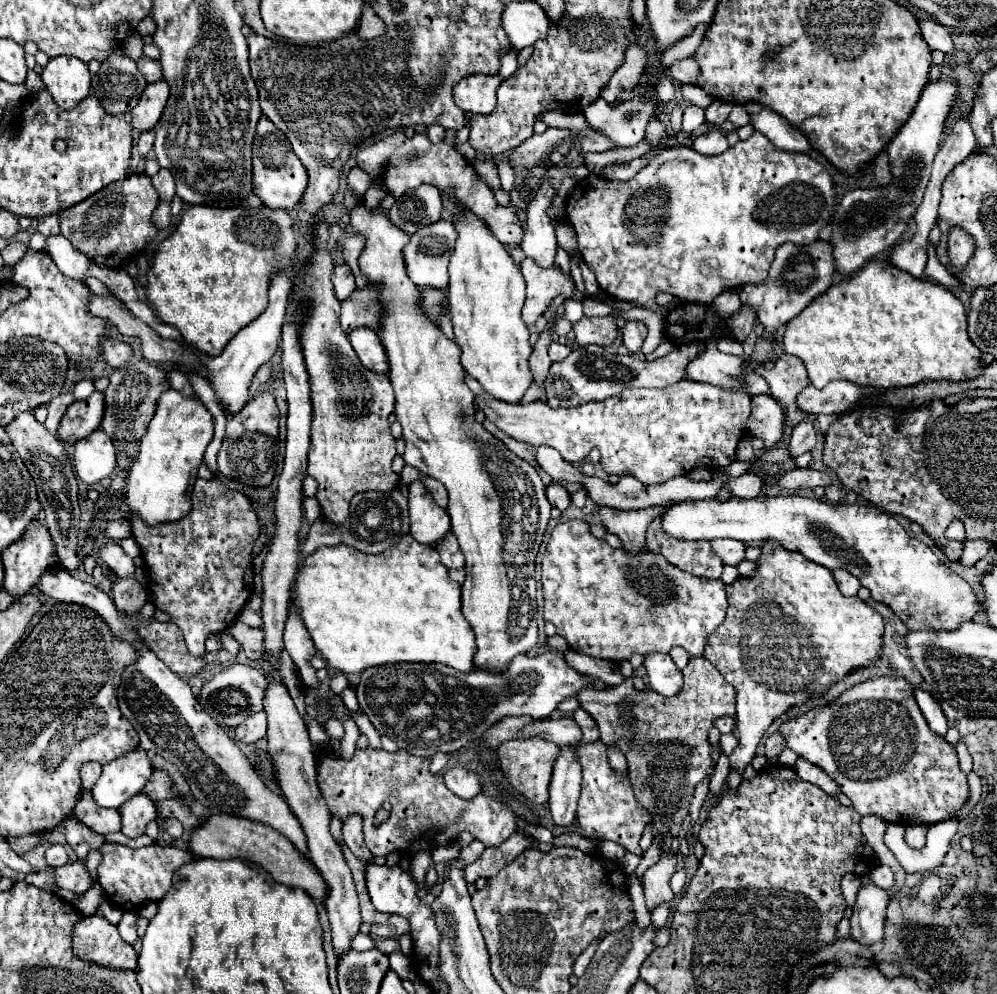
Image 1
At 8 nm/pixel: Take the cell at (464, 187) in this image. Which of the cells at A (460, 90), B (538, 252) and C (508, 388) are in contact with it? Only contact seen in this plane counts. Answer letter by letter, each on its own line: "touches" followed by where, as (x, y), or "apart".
A: apart
B: touches (523, 236)
C: touches (484, 224)

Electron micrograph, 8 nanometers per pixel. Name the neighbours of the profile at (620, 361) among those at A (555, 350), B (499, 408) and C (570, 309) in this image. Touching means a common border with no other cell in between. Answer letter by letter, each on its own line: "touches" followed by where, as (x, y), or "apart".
A: touches (565, 357)
B: touches (612, 396)
C: apart

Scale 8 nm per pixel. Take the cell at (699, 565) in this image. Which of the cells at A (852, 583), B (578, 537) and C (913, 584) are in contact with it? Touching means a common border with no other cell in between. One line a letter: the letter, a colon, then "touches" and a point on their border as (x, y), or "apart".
A: apart
B: touches (680, 568)
C: touches (677, 537)

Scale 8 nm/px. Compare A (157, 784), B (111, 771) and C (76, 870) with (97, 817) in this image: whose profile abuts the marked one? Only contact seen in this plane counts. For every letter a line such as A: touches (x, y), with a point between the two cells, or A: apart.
A: apart
B: touches (99, 805)
C: apart

